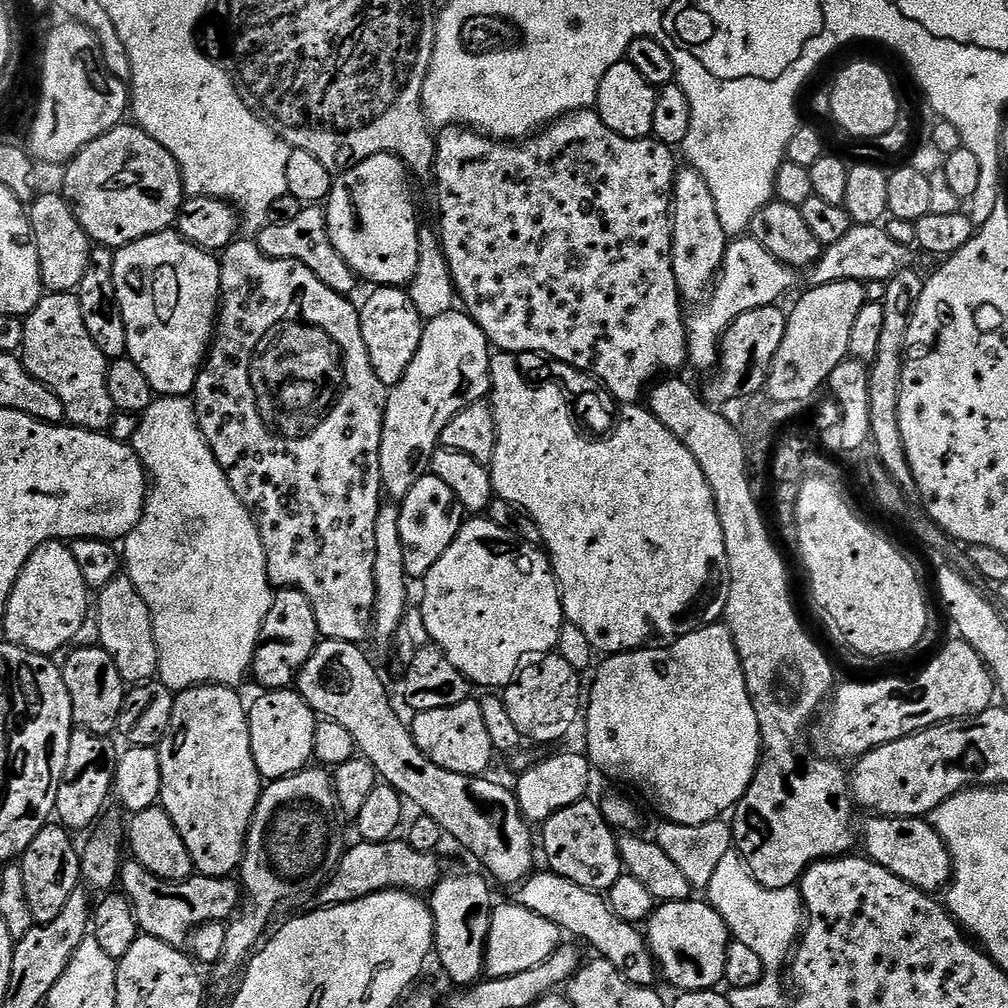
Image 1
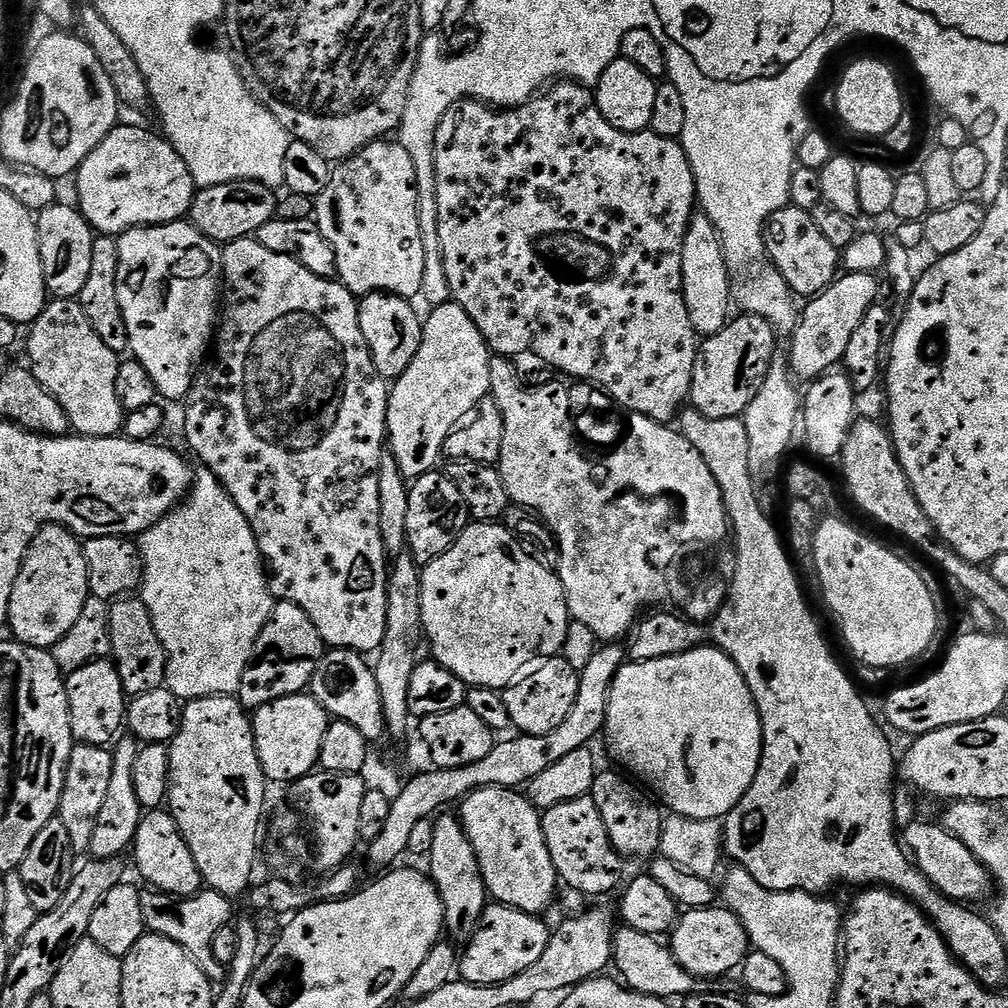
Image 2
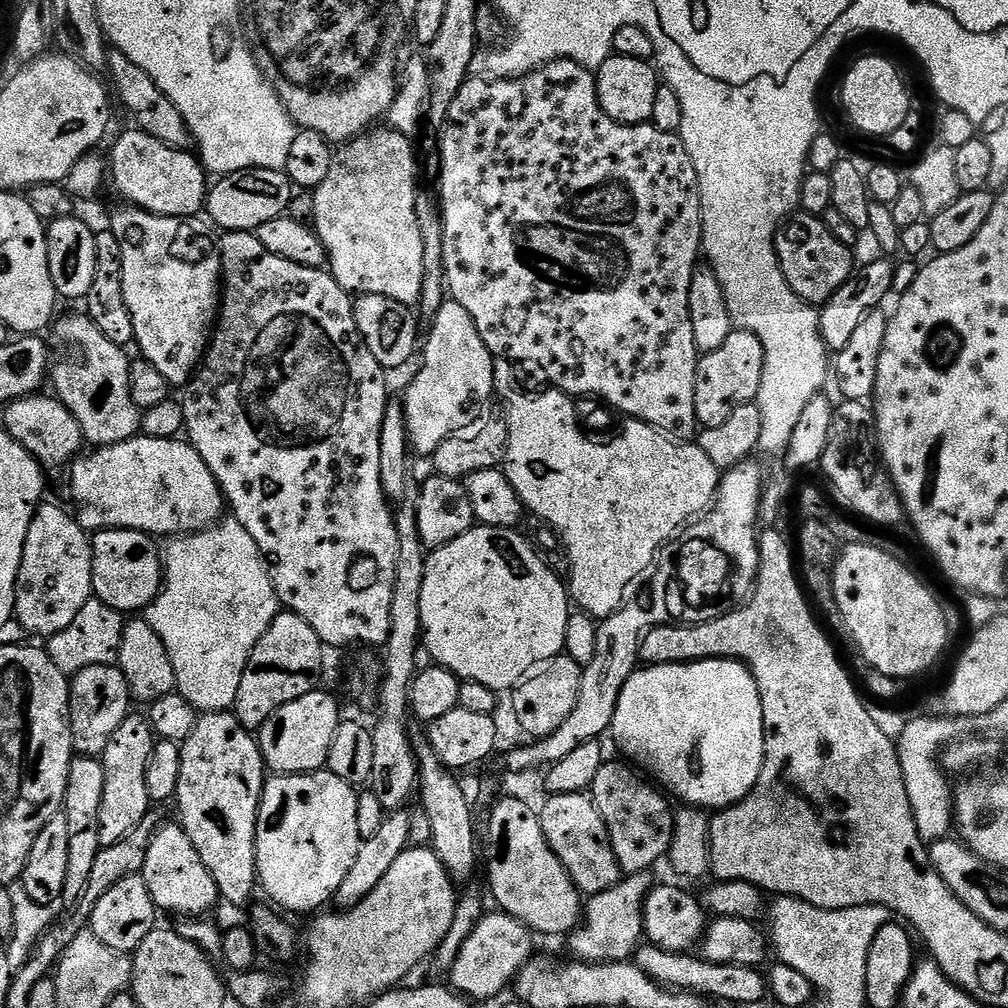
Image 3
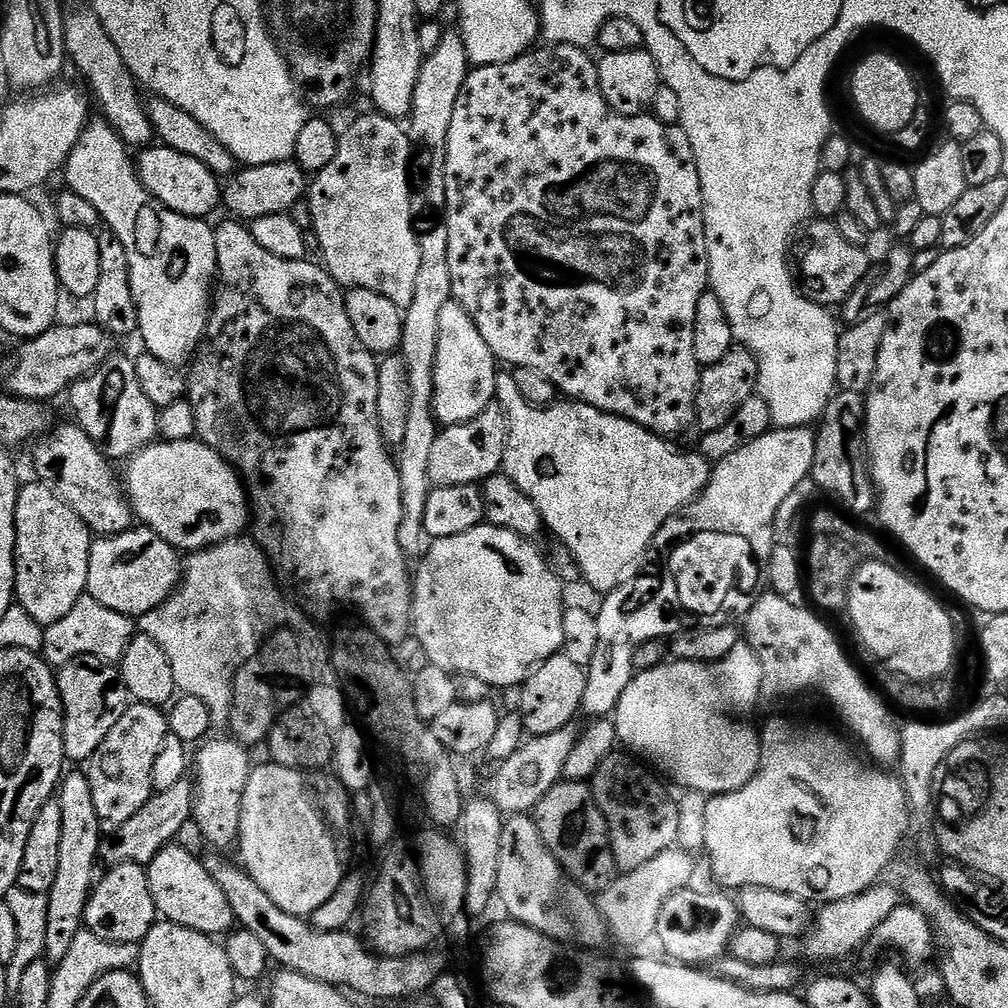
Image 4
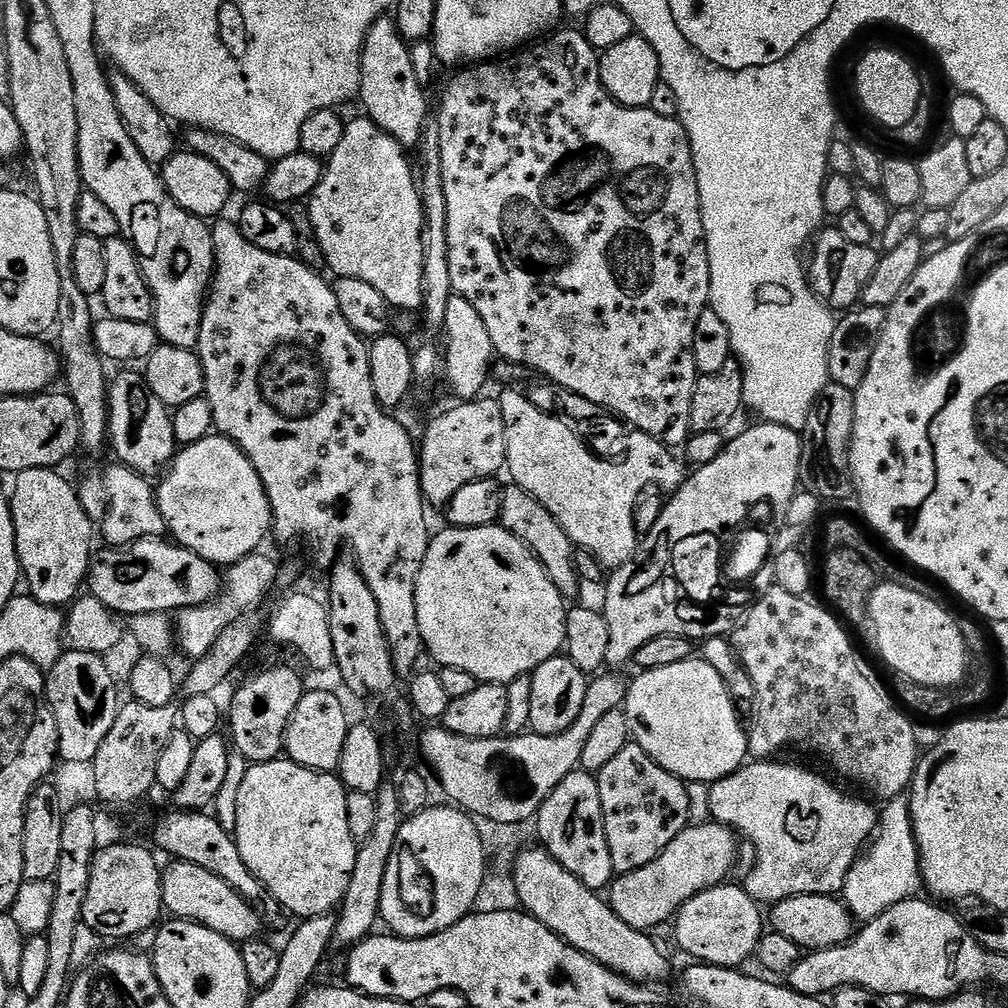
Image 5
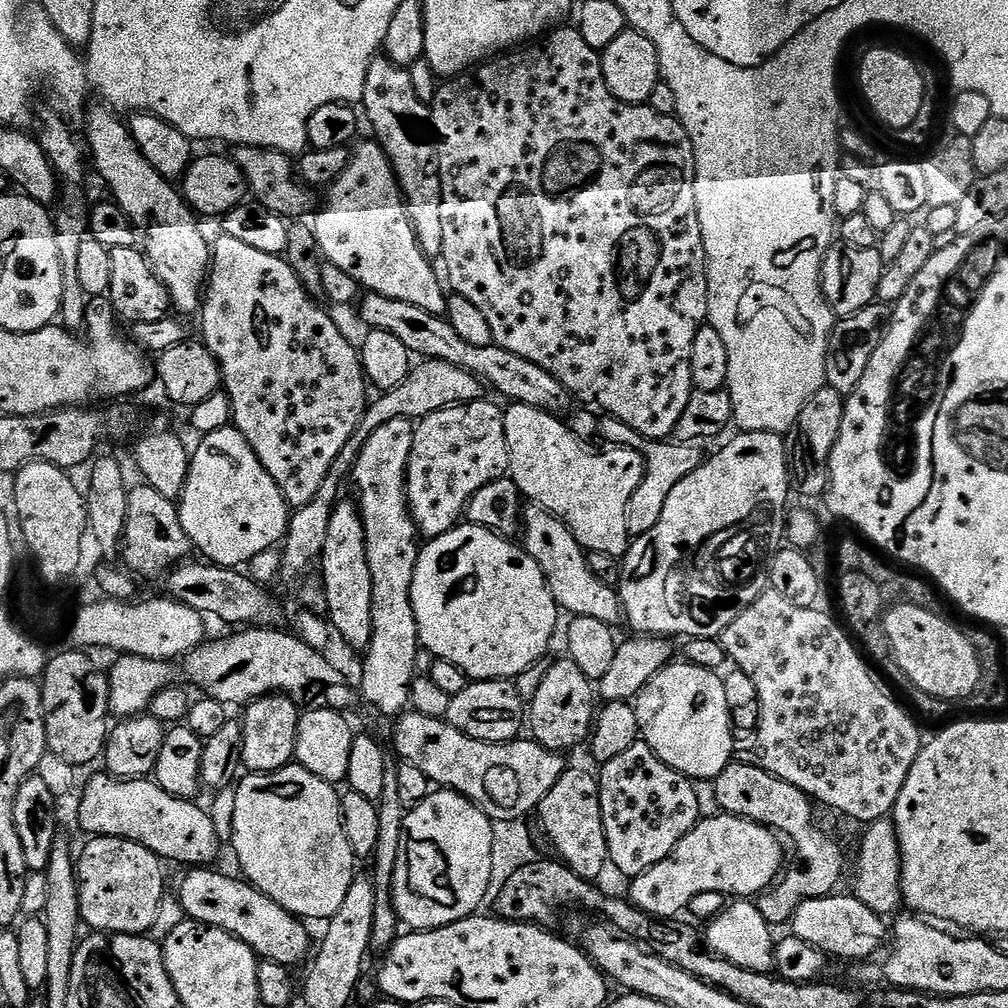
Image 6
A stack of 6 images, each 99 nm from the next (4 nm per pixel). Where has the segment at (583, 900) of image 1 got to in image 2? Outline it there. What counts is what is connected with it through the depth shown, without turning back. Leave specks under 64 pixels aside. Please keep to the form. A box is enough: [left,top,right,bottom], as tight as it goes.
[612,926,697,1001]

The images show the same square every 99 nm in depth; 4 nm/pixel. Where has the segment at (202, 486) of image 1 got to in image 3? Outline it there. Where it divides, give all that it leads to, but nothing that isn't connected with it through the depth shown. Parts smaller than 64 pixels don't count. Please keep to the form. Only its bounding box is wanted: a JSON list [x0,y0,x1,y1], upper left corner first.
[146,518,282,713]

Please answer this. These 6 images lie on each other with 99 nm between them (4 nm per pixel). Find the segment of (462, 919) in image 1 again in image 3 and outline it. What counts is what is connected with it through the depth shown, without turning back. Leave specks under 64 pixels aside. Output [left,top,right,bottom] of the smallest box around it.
[418,750,478,882]

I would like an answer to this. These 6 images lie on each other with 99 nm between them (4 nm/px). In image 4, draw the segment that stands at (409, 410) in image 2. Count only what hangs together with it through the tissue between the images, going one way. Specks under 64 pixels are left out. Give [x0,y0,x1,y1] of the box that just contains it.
[432,299,498,425]

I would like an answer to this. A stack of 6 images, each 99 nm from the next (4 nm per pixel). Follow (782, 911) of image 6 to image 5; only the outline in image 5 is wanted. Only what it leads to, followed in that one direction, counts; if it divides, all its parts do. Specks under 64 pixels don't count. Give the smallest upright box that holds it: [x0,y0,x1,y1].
[710,759,878,906]

